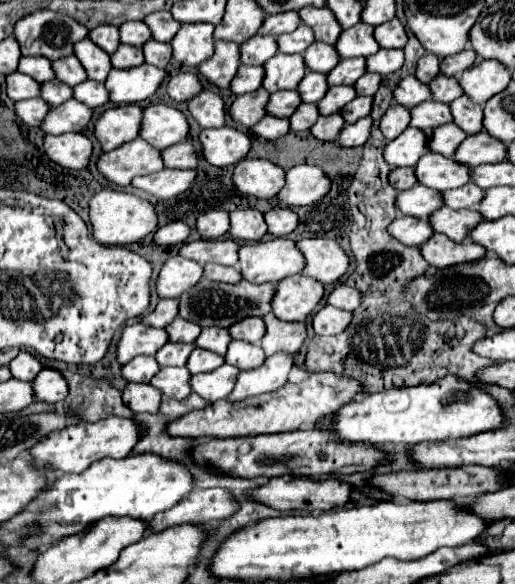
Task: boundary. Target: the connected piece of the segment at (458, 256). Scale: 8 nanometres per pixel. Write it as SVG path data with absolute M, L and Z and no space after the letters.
M433 234L425 244L421 244L421 256L435 268L445 268L463 262L475 262L485 256L485 248L473 242L451 242L443 234Z

